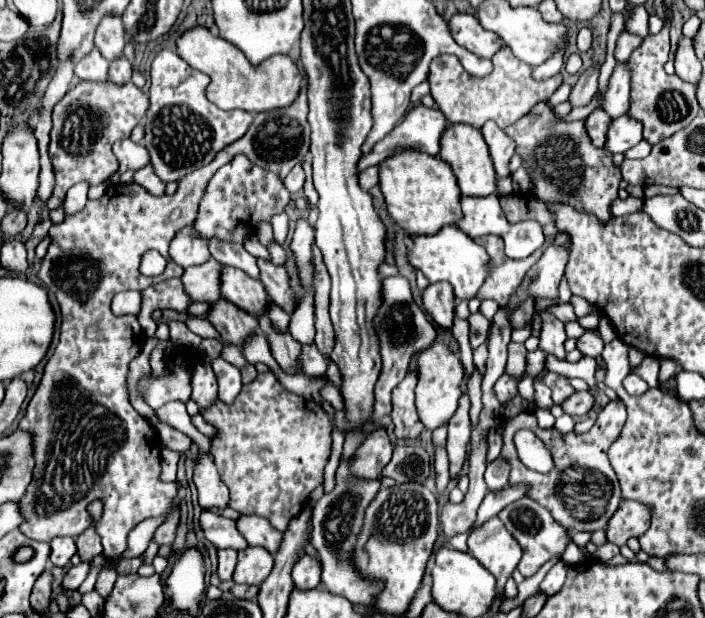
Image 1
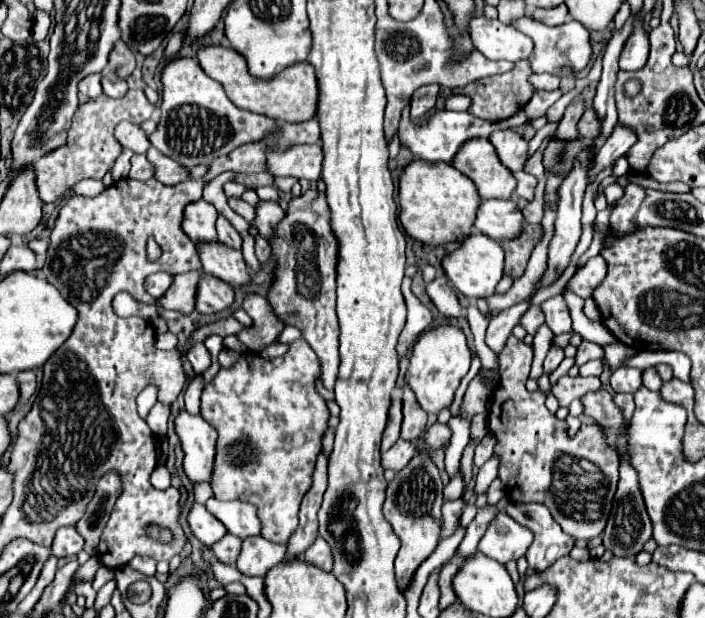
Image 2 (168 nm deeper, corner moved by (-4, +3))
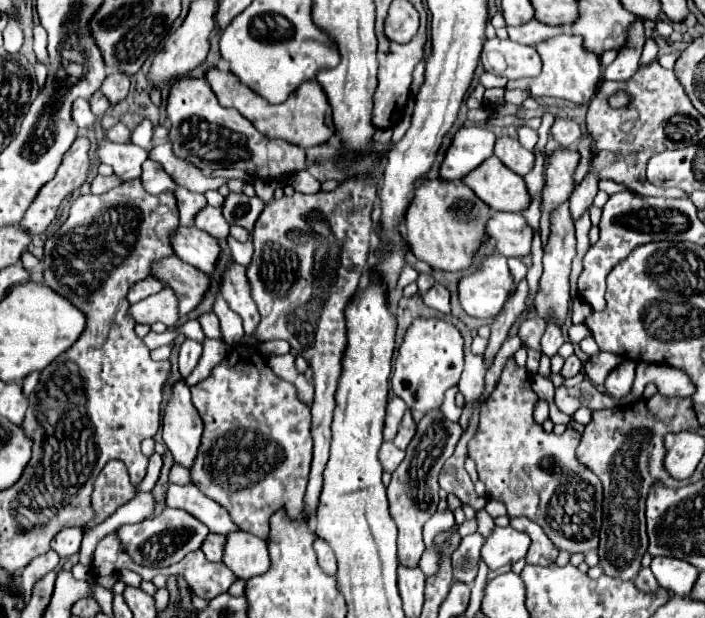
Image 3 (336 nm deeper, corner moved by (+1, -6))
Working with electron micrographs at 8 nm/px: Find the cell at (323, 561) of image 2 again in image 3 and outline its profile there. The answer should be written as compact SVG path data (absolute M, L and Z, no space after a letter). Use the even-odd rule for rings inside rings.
M317 538L315 540L315 552L317 552L317 558L319 558L319 566L327 572L327 574L335 574L337 572L337 562L335 562L335 554L333 550L321 540Z

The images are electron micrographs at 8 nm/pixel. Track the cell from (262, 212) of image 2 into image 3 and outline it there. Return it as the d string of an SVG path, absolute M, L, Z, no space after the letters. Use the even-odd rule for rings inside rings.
M231 192L223 204L223 216L229 224L243 226L245 230L251 232L263 208L265 208L265 202L261 198L257 198L257 196L249 198L245 194Z

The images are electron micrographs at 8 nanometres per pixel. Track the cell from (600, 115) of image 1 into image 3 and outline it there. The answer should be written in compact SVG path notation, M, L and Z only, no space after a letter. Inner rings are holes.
M555 120L551 132L563 148L573 148L575 142L581 138L581 128L573 120Z

